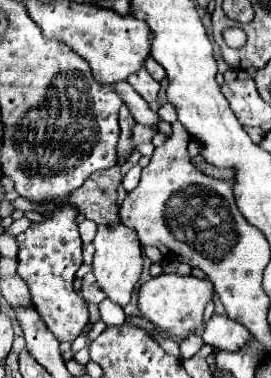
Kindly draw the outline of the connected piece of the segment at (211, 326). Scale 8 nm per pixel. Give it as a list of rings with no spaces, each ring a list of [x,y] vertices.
[[[212,315],[206,321],[202,339],[212,347],[220,347],[224,351],[236,351],[246,345],[246,341],[250,339],[250,331],[226,315]]]

